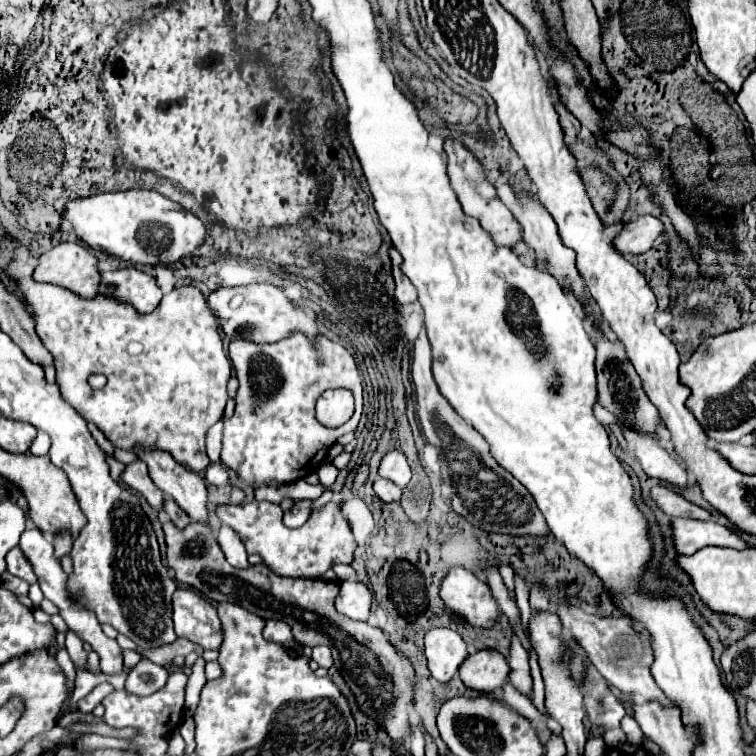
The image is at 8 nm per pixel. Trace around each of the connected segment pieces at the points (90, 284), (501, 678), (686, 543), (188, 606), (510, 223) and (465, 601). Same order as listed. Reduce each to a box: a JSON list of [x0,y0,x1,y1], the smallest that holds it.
[[34,242,102,298],[460,650,510,694],[672,518,750,554],[172,588,222,650],[444,138,520,246],[440,566,500,630]]

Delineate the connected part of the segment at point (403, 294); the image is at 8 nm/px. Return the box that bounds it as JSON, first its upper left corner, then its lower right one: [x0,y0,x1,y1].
[388,246,417,305]

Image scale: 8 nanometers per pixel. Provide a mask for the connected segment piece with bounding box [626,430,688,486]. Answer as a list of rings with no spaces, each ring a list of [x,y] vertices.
[[[626,430],[626,438],[636,444],[636,456],[648,476],[668,480],[668,482],[680,484],[680,486],[684,486],[688,482],[688,474],[686,474],[684,464],[676,462],[656,442],[656,434],[640,434],[636,430]]]

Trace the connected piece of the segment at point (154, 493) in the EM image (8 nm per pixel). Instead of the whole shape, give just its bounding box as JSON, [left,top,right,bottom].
[120,460,164,510]

